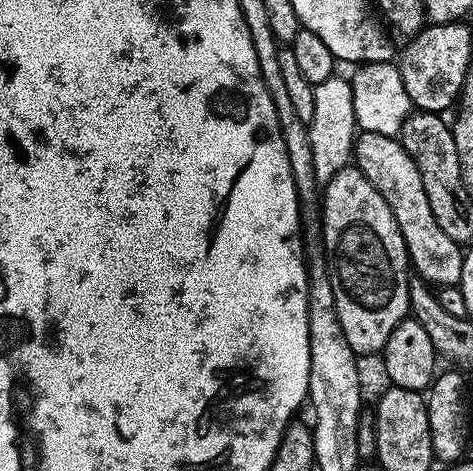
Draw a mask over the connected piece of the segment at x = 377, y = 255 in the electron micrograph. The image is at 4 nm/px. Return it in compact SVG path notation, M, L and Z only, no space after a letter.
M349 165L334 173L334 177L323 184L322 231L323 227L322 254L332 282L332 292L342 333L346 333L346 341L350 349L358 357L372 355L375 351L376 354L383 352L390 333L394 333L398 324L410 315L408 306L410 264L404 238L398 229L398 221L394 221L394 213L390 205L386 205L382 193L378 193L378 189L370 185L370 181L355 165Z

